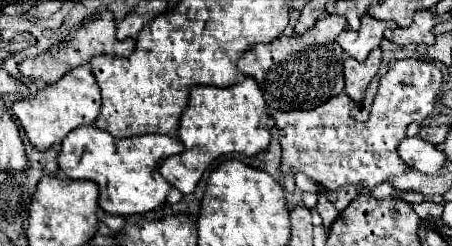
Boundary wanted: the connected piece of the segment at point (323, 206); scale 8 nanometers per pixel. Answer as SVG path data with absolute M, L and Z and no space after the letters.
M319 192L319 200L317 200L317 206L315 208L321 214L325 228L329 228L335 222L335 218L339 216L339 210L329 202L329 198L327 198L325 192Z

